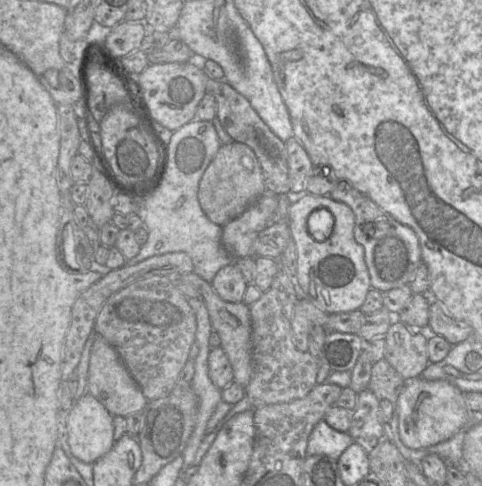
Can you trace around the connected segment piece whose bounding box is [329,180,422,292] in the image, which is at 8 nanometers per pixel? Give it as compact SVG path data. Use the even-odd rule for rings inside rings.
M339 180L329 196L335 201L346 203L355 214L354 238L363 247L371 288L385 292L409 286L417 267L422 263L422 252L416 233L396 221L345 180Z

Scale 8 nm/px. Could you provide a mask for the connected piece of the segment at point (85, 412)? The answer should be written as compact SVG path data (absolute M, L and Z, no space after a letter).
M90 393L71 409L66 430L72 454L88 464L108 453L115 442L113 415Z

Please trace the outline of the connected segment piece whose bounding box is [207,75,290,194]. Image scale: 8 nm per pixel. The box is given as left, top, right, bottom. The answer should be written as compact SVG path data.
M207 75L207 93L211 93L217 102L217 118L225 131L233 138L234 141L246 144L255 153L262 170L262 176L266 191L275 194L286 194L290 191L289 187L289 172L288 172L288 153L285 143L275 135L266 123L261 119L250 102L237 90L235 90L226 81L217 81Z

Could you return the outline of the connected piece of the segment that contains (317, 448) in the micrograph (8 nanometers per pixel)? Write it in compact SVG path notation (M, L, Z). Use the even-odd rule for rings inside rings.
M323 419L312 430L307 444L307 456L326 455L335 460L354 443L348 432L331 428Z

